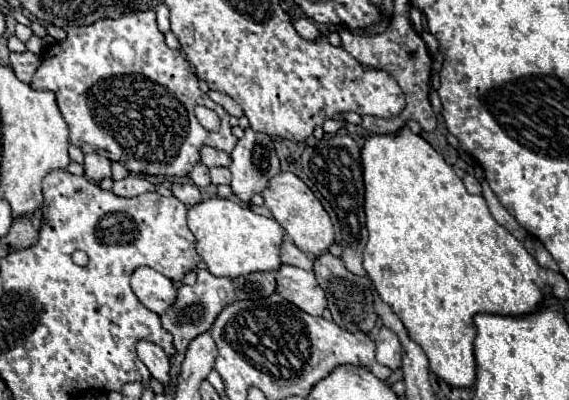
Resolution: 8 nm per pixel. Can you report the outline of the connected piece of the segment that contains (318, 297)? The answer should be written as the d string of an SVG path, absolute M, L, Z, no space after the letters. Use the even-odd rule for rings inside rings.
M280 265L276 271L276 283L276 291L308 315L322 315L326 309L324 291L320 289L312 271L304 271L294 265Z

